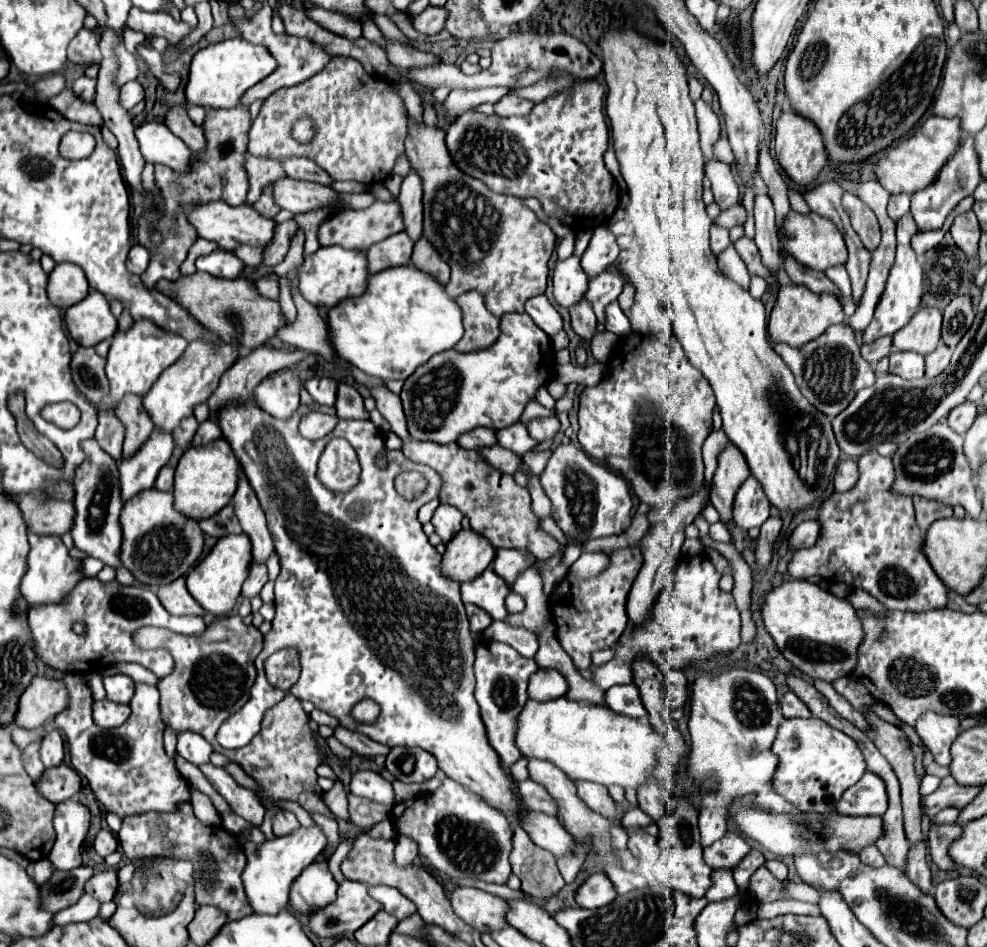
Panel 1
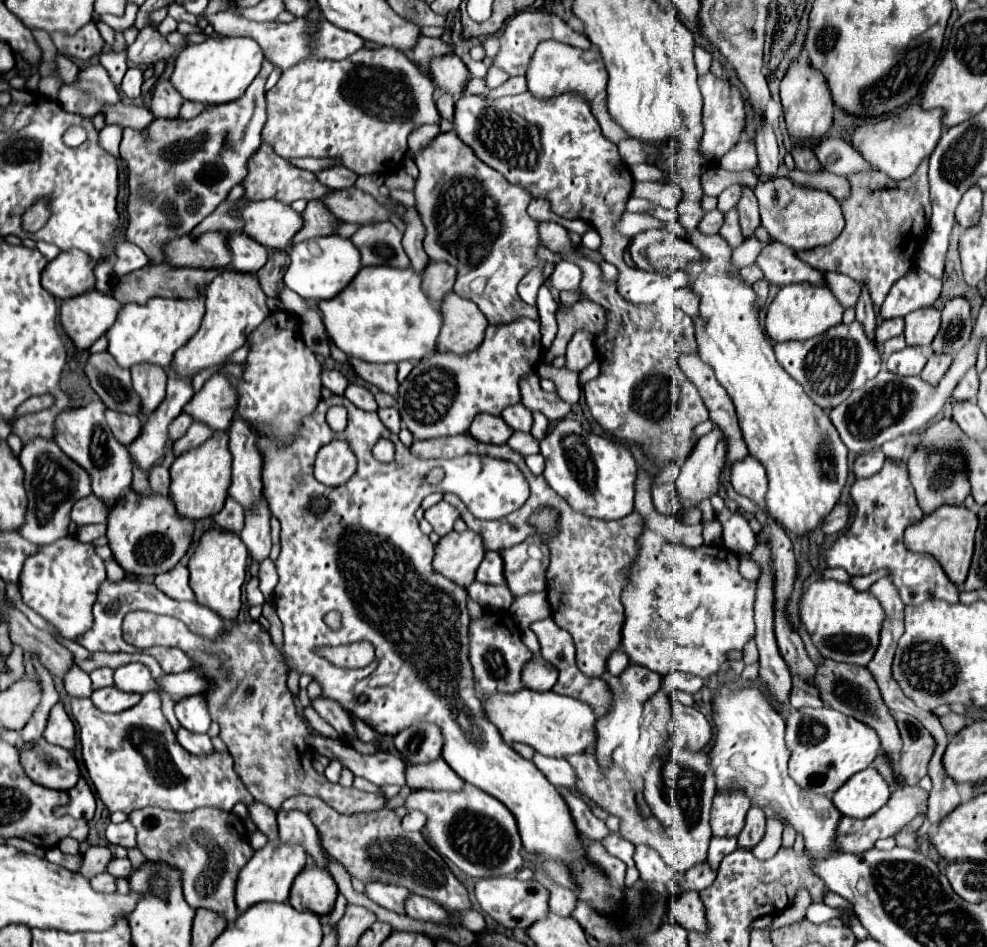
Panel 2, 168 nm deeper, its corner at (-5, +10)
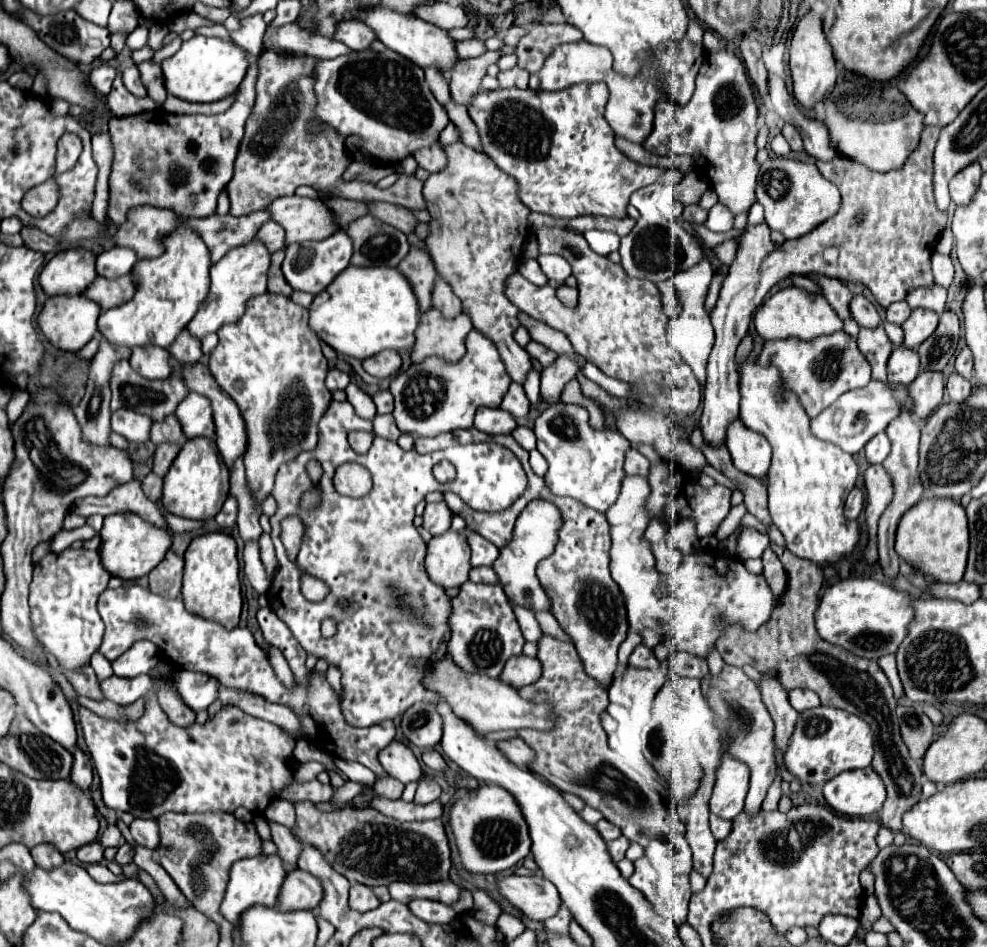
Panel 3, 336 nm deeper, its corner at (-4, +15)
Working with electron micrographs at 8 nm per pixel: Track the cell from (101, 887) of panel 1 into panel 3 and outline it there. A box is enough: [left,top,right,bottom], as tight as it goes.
[114,843,134,865]

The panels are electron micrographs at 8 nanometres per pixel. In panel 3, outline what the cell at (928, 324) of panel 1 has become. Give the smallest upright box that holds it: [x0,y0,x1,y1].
[904,309,938,349]

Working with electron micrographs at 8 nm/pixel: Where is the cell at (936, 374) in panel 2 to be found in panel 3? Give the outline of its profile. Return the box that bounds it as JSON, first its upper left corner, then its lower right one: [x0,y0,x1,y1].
[910,371,944,419]

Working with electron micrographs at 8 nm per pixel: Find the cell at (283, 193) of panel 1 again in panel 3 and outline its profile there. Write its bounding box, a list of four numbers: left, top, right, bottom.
[368,201,418,233]

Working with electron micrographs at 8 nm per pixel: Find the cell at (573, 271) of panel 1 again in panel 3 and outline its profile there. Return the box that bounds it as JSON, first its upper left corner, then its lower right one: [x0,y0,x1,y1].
[538,255,572,285]

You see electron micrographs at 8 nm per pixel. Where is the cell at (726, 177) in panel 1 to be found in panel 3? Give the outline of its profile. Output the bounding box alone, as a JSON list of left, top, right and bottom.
[700,127,948,445]

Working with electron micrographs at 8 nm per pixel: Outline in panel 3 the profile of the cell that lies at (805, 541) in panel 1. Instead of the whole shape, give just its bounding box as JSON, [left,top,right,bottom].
[844,489,864,521]

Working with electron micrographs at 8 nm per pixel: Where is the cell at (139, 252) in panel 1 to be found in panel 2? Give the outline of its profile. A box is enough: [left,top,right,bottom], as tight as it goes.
[113,240,149,276]

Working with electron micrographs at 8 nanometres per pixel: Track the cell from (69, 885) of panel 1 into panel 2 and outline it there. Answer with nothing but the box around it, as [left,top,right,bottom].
[81,846,113,878]

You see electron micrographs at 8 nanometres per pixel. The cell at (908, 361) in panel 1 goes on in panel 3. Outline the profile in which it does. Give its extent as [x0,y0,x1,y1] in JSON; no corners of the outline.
[888,347,920,385]

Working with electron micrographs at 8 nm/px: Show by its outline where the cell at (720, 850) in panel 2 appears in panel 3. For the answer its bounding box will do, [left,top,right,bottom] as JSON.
[710,815,732,841]

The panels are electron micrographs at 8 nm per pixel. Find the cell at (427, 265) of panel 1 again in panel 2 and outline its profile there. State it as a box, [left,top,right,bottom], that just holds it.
[421,262,457,304]

